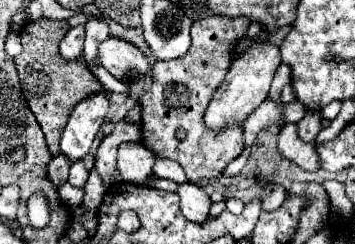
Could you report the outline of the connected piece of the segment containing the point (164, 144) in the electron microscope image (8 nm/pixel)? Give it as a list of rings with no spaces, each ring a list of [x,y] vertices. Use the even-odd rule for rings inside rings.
[[[207,17],[207,19],[197,19],[191,27],[191,49],[185,57],[181,59],[173,59],[173,61],[157,61],[151,69],[151,79],[153,85],[149,91],[145,91],[139,99],[141,105],[141,143],[155,153],[157,157],[167,157],[177,161],[189,183],[199,183],[203,179],[217,179],[221,177],[221,173],[225,171],[225,167],[237,159],[243,151],[243,127],[241,125],[229,125],[225,129],[221,129],[221,133],[213,133],[205,121],[205,109],[215,93],[215,89],[221,85],[221,81],[225,79],[231,63],[233,63],[233,53],[237,43],[247,37],[247,29],[249,29],[251,21],[247,17]],[[177,131],[183,131],[183,137],[177,137]]]

